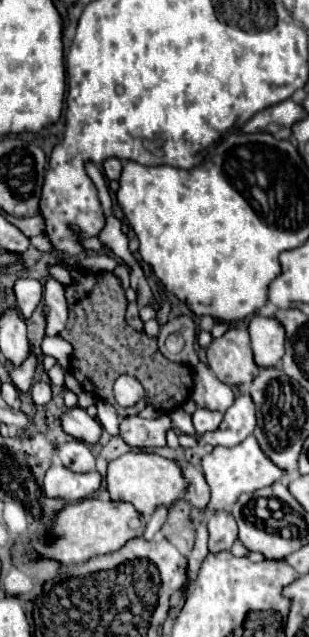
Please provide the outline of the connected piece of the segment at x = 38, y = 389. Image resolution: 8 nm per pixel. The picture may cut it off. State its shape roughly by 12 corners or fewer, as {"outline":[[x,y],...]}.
{"outline":[[36,381],[30,389],[36,405],[46,405],[52,399],[48,381]]}

